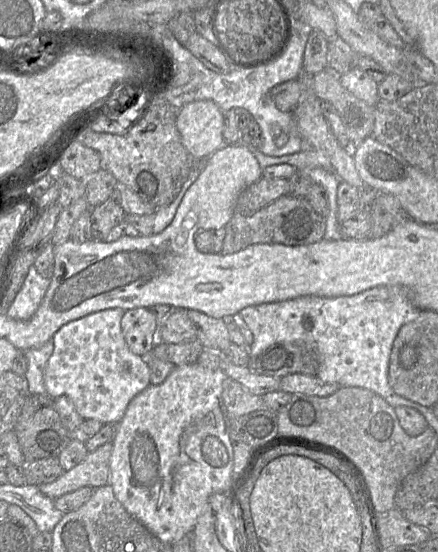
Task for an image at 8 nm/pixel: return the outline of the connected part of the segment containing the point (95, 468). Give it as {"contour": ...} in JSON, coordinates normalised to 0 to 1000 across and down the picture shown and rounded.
{"contour":[[[247,801],[212,819],[130,870],[89,879],[91,889],[121,906],[189,882],[217,886],[251,877],[251,832],[258,801]]]}

